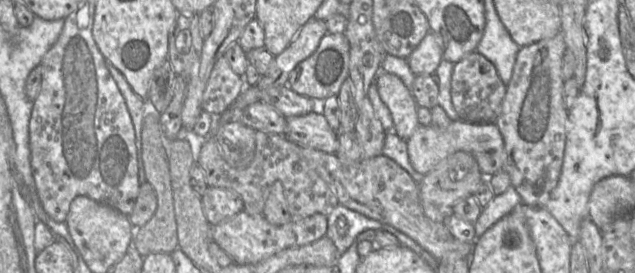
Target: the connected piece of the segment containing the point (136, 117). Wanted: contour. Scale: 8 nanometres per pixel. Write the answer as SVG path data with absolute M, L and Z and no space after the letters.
M105 60L106 66L117 83L117 86L125 100L127 109L130 113L132 123L135 130L136 136L136 149L137 149L137 161L138 161L138 178L140 185L146 181L144 165L141 161L142 154L142 141L141 141L141 130L143 123L143 116L145 111L145 100L140 98L130 87L128 82L122 73L114 67L110 62Z

